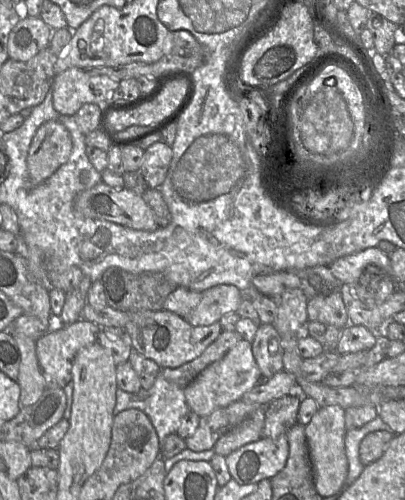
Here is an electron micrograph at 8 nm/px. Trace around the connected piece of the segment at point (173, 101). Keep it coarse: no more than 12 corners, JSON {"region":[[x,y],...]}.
{"region":[[173,80],[153,101],[112,112],[108,130],[159,125],[183,106],[185,80]]}

